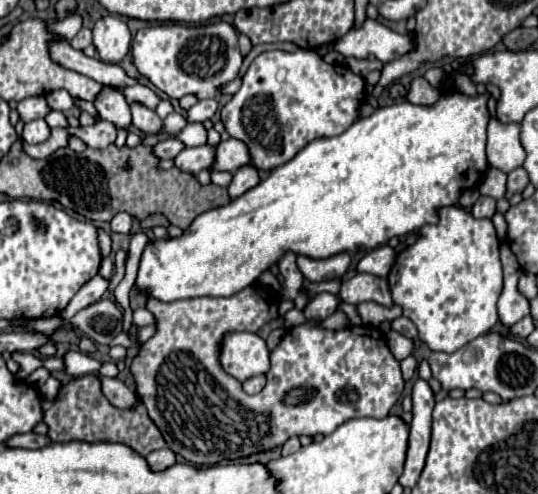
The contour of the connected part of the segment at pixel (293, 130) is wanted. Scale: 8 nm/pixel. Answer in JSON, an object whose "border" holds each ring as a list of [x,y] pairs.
{"border":[[[299,48],[297,52],[271,50],[259,54],[243,76],[237,94],[223,106],[221,120],[231,138],[243,140],[251,148],[251,164],[259,170],[271,170],[289,162],[303,146],[317,138],[331,138],[345,132],[359,116],[365,82],[345,64],[327,64],[317,52]]]}

